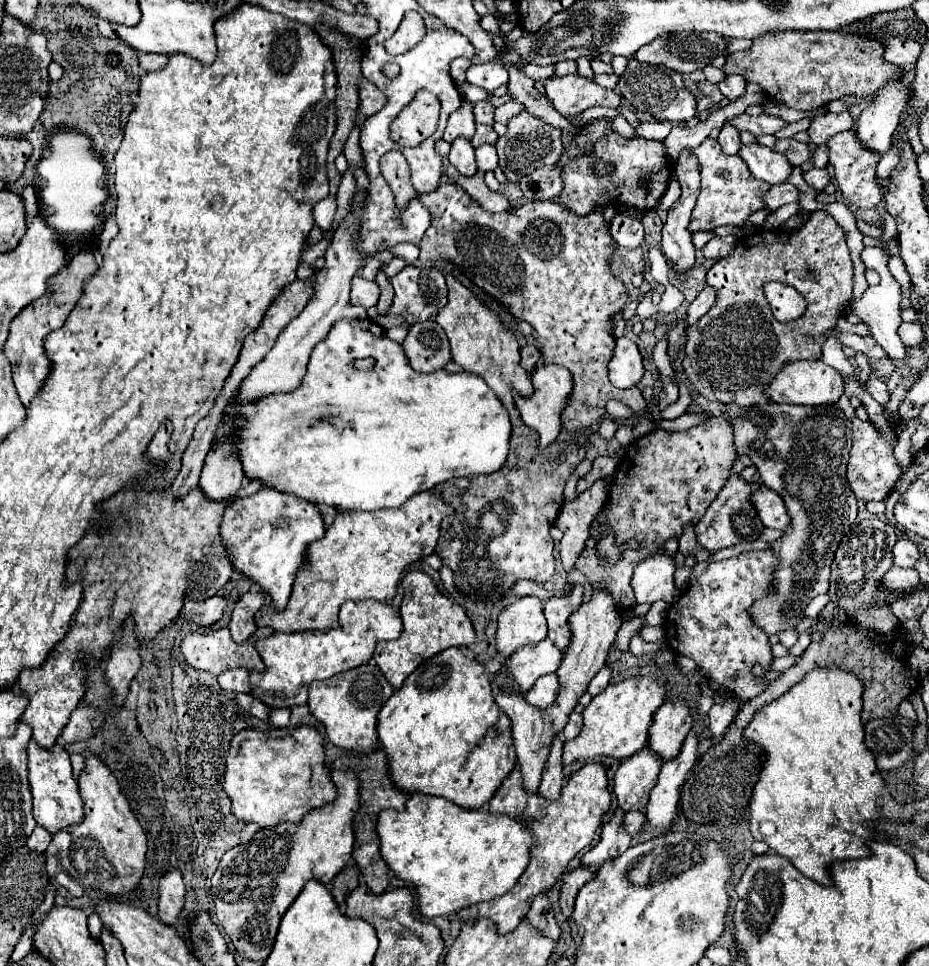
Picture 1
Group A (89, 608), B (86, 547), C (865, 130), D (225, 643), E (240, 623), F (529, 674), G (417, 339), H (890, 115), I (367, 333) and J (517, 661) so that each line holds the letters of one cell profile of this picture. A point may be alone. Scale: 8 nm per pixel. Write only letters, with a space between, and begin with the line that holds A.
A B
C H
D
E
F J
G
I

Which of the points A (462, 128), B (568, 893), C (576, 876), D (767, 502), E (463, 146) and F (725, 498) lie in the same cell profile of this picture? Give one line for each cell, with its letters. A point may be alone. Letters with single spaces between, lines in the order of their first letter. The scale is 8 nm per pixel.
A
B C
D
E
F

